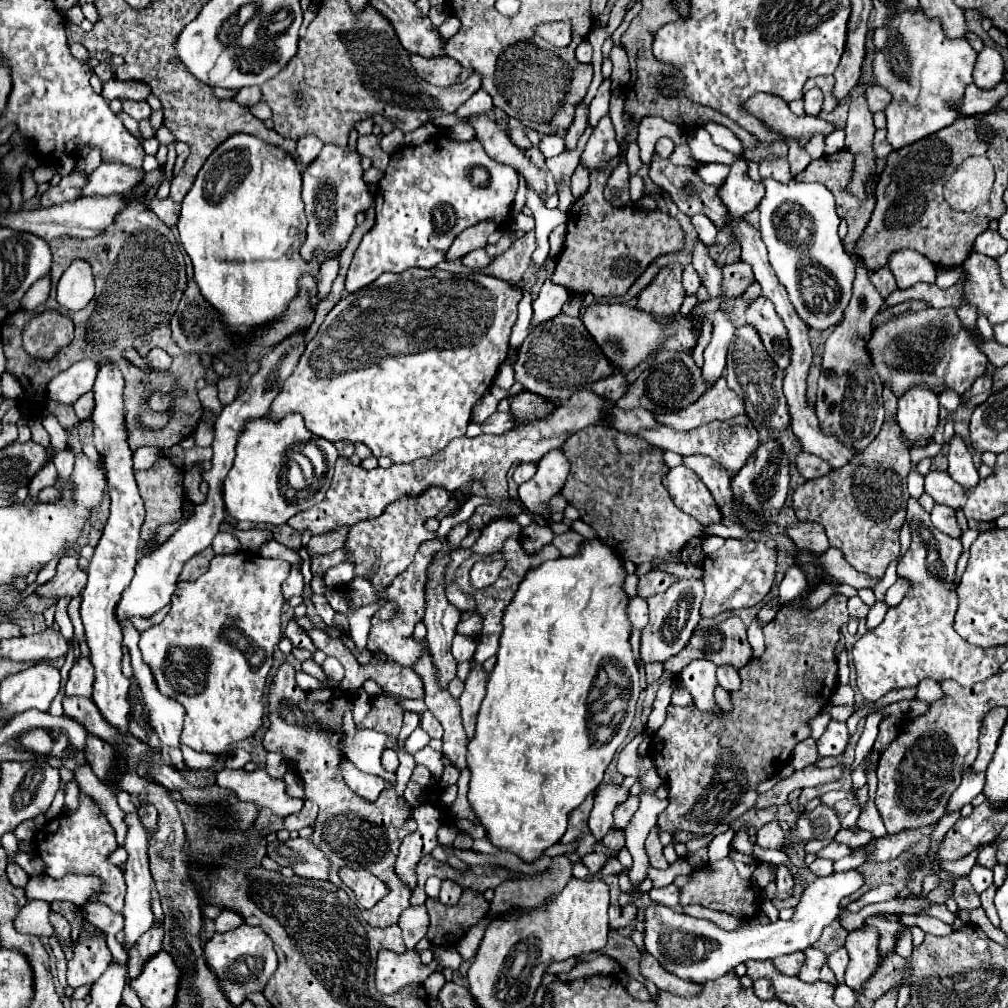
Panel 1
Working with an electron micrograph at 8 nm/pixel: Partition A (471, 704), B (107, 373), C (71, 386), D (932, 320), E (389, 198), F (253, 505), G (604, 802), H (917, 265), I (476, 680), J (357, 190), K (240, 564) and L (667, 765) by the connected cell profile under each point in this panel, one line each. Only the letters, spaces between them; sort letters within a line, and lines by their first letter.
A I
B
C
D
E
F
G
H
J
K
L

